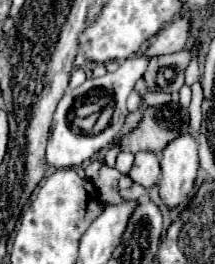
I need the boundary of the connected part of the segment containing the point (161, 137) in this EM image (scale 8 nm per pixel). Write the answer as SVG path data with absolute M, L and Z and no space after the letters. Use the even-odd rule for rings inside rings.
M169 102L163 106L149 106L141 116L139 126L121 136L121 140L107 150L105 162L109 166L115 166L117 154L123 150L133 154L139 150L151 150L159 154L163 146L167 146L167 142L171 142L171 138L177 138L181 132L183 118L179 112L179 104Z

